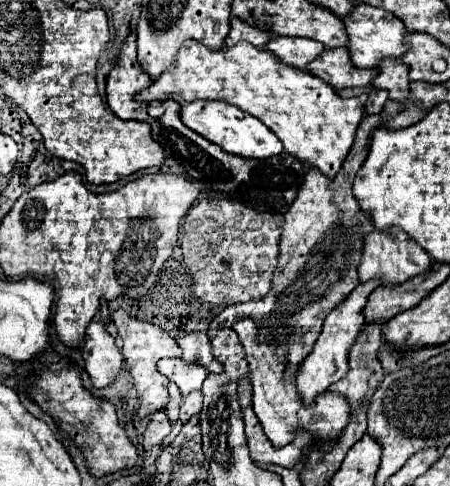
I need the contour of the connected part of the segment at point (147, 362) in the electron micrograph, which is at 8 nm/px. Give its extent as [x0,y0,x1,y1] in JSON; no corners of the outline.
[112,309,182,417]

